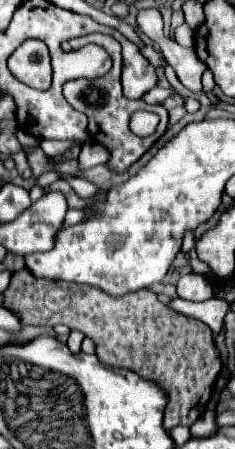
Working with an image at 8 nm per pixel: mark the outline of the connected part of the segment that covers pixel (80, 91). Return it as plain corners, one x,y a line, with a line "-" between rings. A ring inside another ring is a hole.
111,68
105,76
93,78
93,80
89,80
89,78
67,80
65,82
65,100
71,102
71,106
77,108
79,112
87,114
91,138
111,150
109,166
117,172
127,170
135,160
139,160
167,128
167,110
163,106
151,106
151,104
145,104
143,100
129,100
129,98
123,96
121,82
119,82
119,68
-
137,110
149,110
149,112
159,114
161,116
161,130
147,136
147,138
141,138
141,136
133,134
131,128
129,128
129,118

